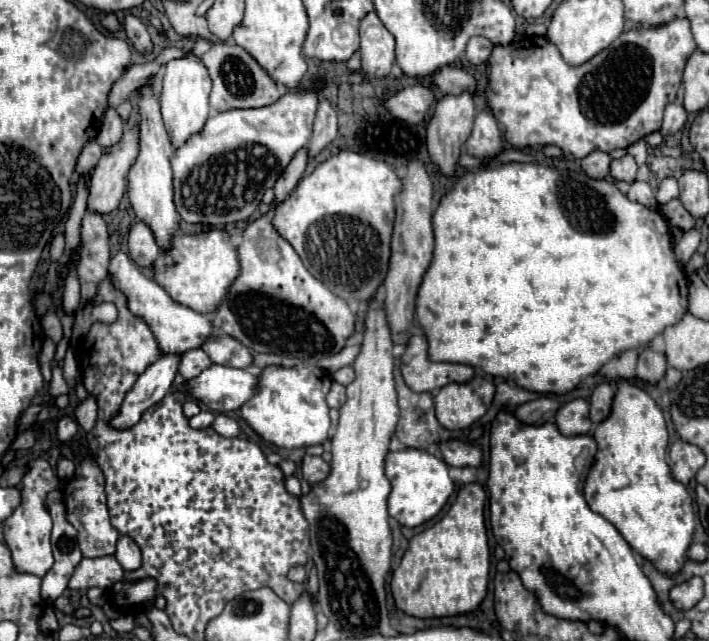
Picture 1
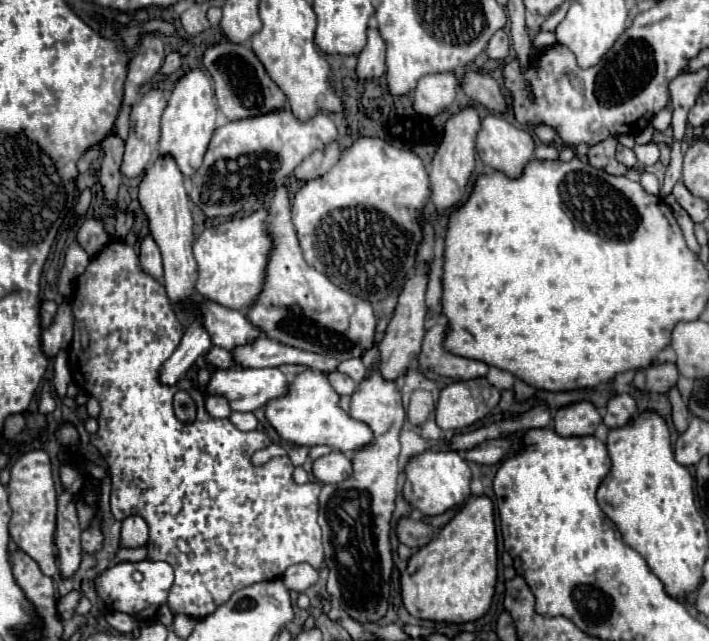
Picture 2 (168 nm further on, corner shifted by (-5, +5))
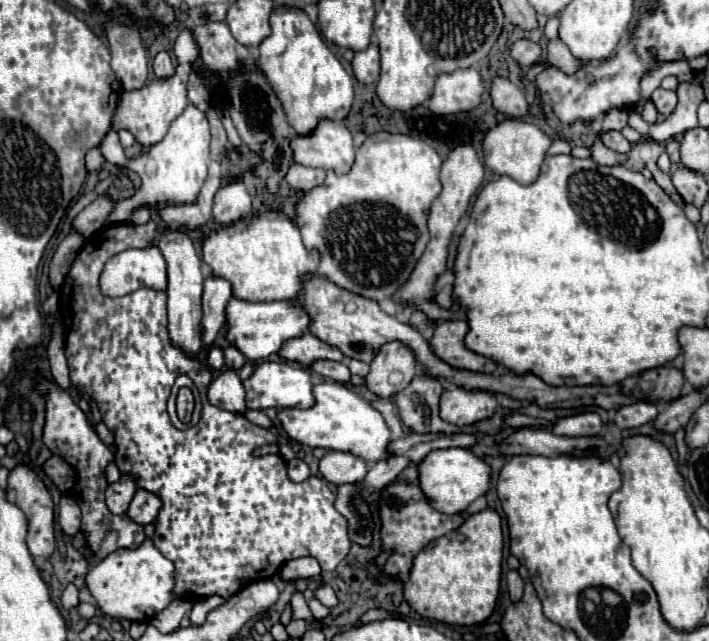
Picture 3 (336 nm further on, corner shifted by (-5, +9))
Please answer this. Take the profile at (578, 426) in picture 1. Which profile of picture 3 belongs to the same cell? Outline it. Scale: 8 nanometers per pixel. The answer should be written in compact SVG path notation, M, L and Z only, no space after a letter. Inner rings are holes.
M578 413L570 417L562 417L554 423L552 431L556 435L566 435L566 437L584 437L584 435L598 435L602 429L602 421L598 413Z

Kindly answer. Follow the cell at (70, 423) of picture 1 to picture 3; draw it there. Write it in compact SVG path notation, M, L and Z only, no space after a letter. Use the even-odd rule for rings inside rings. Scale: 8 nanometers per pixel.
M64 497L60 501L60 517L58 523L62 527L62 531L70 537L74 537L80 531L80 507L76 505L74 499Z

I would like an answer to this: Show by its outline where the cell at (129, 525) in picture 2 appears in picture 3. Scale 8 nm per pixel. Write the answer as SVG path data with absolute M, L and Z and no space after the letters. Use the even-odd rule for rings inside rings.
M138 491L136 499L130 503L128 517L138 525L150 525L160 509L160 499L148 491Z

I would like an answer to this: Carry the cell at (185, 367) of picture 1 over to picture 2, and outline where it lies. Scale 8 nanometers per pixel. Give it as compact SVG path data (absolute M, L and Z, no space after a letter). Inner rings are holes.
M212 347L210 353L206 355L206 359L208 359L208 363L210 363L212 367L216 367L216 369L228 369L228 367L234 365L232 353L226 351L226 349L220 349L220 347Z

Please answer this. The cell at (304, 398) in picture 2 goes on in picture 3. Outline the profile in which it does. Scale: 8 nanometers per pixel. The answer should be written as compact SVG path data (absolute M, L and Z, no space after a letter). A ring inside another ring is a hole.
M322 381L314 385L314 405L308 409L288 407L278 413L278 419L284 427L284 431L298 443L308 447L324 447L332 451L346 451L352 455L358 455L366 461L384 459L388 455L388 439L390 429L380 415L368 401L358 397L348 387L334 383L334 381Z

